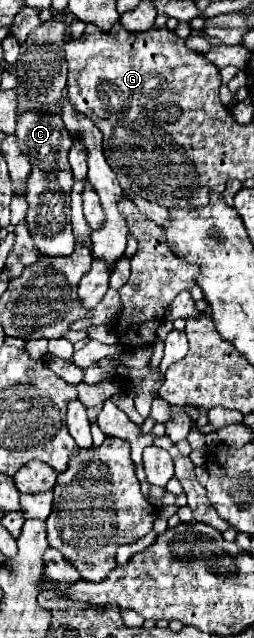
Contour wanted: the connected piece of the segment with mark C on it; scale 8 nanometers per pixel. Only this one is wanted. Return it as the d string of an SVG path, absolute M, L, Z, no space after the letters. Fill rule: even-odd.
M24 111L18 113L16 121L16 139L22 153L28 157L32 165L32 175L26 191L28 201L28 227L34 235L34 243L38 251L44 255L70 255L74 251L76 241L72 235L70 223L70 191L74 185L72 171L68 165L68 151L72 147L70 135L66 135L66 127L58 113L40 113L40 111Z

